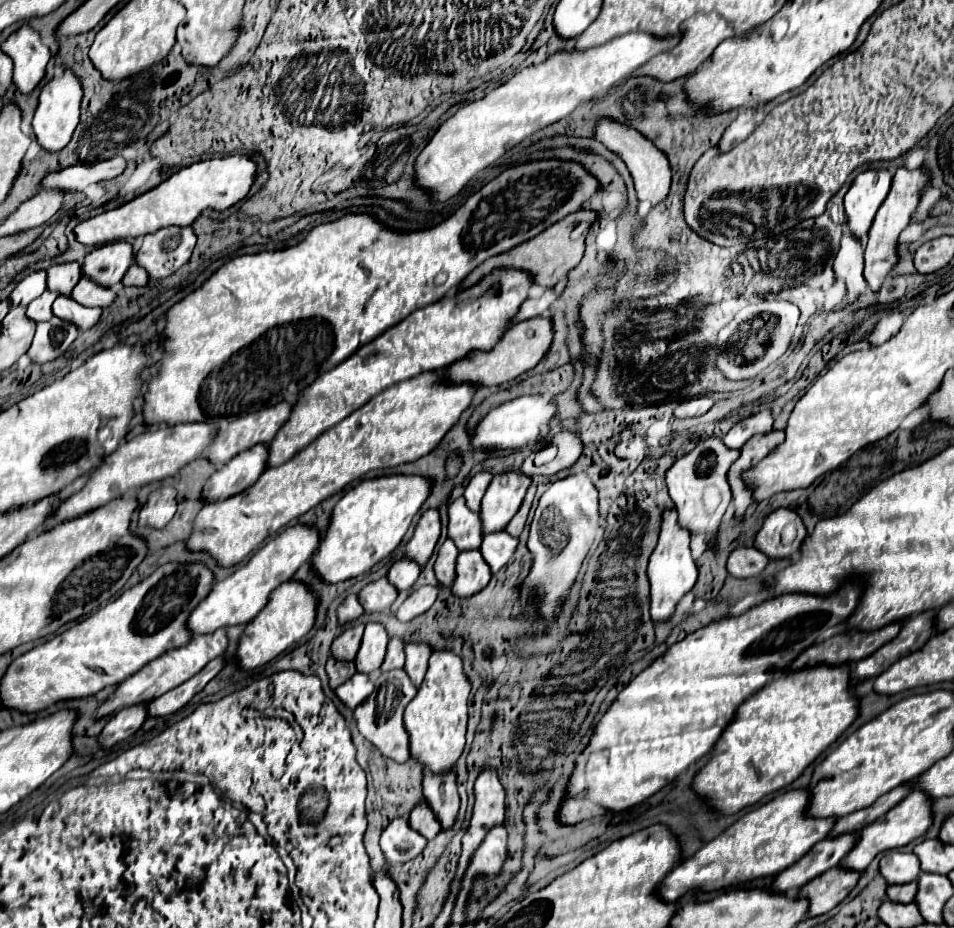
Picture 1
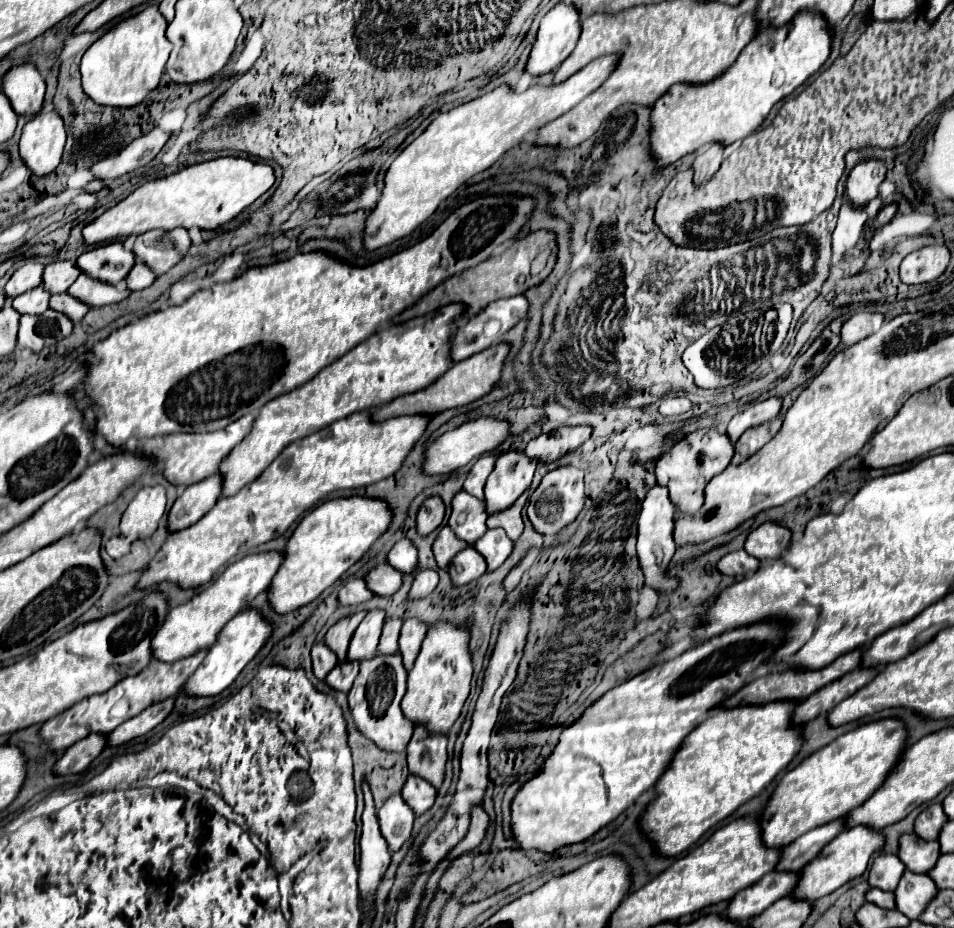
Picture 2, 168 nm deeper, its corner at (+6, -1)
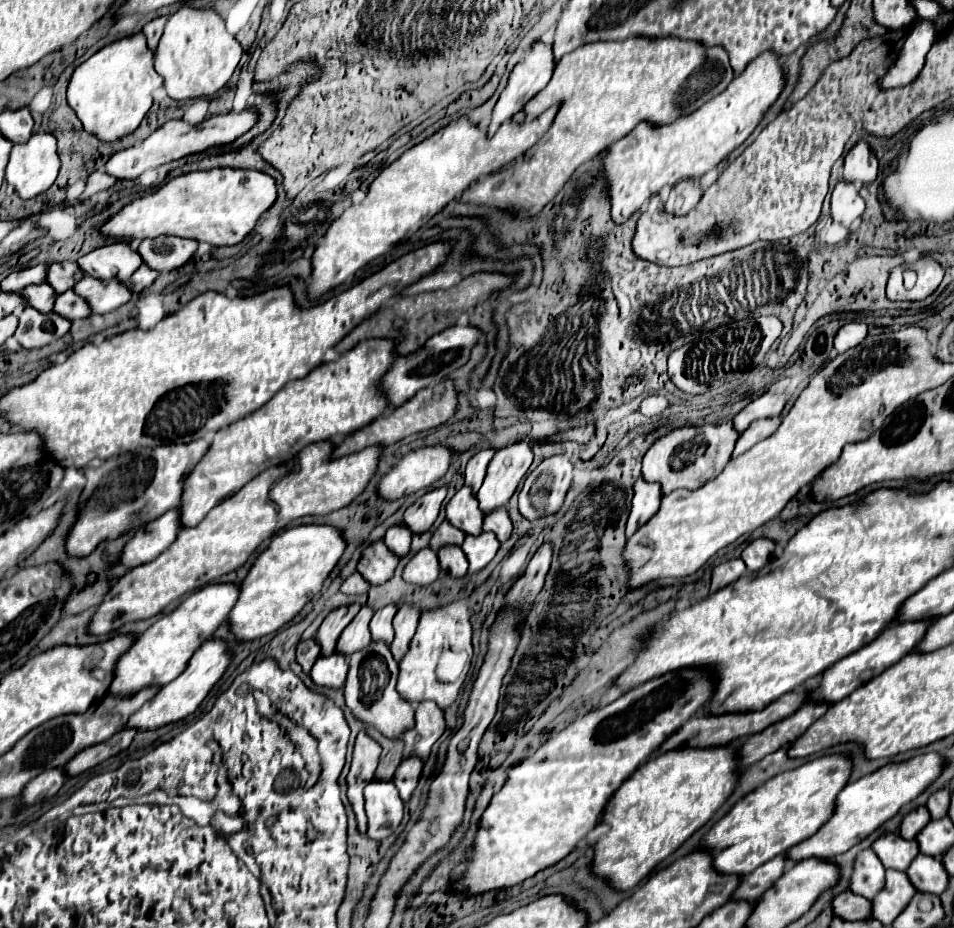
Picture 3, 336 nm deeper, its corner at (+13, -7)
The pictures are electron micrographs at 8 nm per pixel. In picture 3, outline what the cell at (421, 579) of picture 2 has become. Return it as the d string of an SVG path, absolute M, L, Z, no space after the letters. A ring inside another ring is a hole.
M431 548L419 550L403 572L403 580L415 586L429 586L437 580L437 576L439 576L439 562L437 554L433 554Z

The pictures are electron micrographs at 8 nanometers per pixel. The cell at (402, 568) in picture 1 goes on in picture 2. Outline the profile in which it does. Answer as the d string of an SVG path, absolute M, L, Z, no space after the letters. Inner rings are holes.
M402 538L400 542L396 542L392 546L392 550L388 552L388 562L398 568L402 574L408 574L416 568L416 562L418 562L418 550L416 546L412 544L412 540L408 538Z

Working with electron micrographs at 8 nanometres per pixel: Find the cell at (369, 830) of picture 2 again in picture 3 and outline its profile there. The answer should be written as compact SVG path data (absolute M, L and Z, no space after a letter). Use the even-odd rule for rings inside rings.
M359 732L357 742L355 742L355 750L353 750L351 770L347 774L347 798L353 806L355 816L357 816L357 828L359 828L361 836L367 836L367 816L365 816L363 790L373 780L379 756L381 756L379 744L373 742L365 732Z

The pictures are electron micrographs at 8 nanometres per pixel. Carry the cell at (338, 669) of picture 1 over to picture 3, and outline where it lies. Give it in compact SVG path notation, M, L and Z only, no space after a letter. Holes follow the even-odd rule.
M315 638L299 642L299 646L297 646L297 662L301 664L301 668L303 668L303 672L305 672L305 674L309 674L309 672L311 672L313 662L317 662L317 658L319 658L319 656L321 656L321 650L319 650L319 646L317 646Z

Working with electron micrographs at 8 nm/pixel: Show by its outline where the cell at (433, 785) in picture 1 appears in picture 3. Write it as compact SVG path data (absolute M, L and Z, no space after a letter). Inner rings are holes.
M423 702L415 710L413 730L409 730L409 734L405 734L405 738L401 738L405 742L403 756L409 758L411 754L417 754L417 758L421 762L427 762L433 744L441 738L443 732L445 732L443 712L439 710L437 704Z

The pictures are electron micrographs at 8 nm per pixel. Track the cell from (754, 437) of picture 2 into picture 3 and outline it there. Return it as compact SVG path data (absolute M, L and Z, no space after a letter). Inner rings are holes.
M767 418L767 420L755 420L737 440L737 446L733 450L733 458L745 454L747 450L751 450L757 442L769 438L781 424L781 418Z

